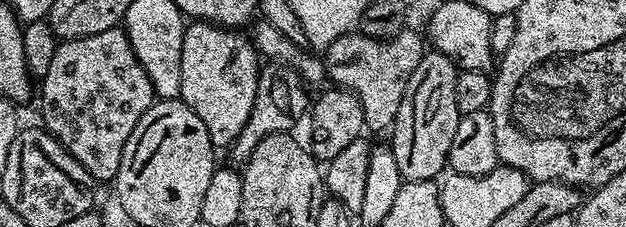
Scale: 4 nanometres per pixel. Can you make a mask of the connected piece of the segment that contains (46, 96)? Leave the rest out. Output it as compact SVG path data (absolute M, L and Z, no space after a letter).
M120 26L90 34L89 37L57 43L50 70L46 70L39 81L38 100L39 96L43 127L71 156L78 158L82 166L86 166L96 182L115 181L118 166L122 162L122 150L130 134L134 134L134 126L138 126L142 114L146 114L146 110L154 103L150 78L146 70L142 70L142 62L138 62L130 46L130 38Z

